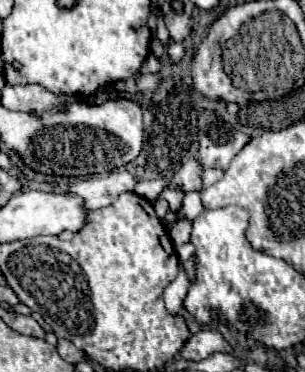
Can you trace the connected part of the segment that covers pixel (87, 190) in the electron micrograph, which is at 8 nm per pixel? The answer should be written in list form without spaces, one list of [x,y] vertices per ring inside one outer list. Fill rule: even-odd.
[[[118,169],[104,175],[92,175],[90,179],[80,179],[76,183],[70,185],[58,185],[56,191],[60,193],[76,193],[80,197],[84,197],[84,203],[88,205],[88,209],[102,209],[108,207],[120,193],[126,191],[134,191],[136,179],[126,171],[126,169]]]

